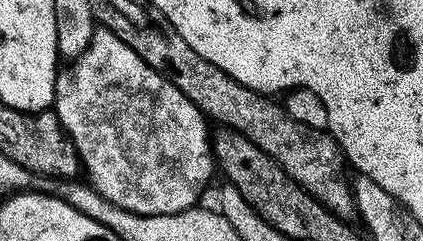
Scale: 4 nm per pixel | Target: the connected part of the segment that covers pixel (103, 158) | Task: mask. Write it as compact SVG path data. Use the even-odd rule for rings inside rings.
M96 28L89 47L85 47L85 51L81 56L74 58L72 65L75 65L72 69L65 70L66 68L64 68L55 78L53 112L59 116L65 131L70 135L75 150L79 153L79 164L82 172L85 177L87 173L88 178L86 177L86 180L91 188L96 189L109 203L121 207L125 212L145 215L146 217L180 213L192 208L198 202L195 200L202 195L203 188L206 187L207 180L211 177L211 172L214 174L217 169L217 162L213 152L213 137L210 132L207 134L209 121L208 118L203 116L203 112L186 95L181 91L177 91L177 87L173 87L173 83L169 83L169 79L165 79L160 73L153 71L153 67L149 67L149 63L145 63L145 59L141 59L141 55L137 55L137 51L133 51L133 47L129 47L121 39L117 39L117 35L113 35L113 31L108 29Z

